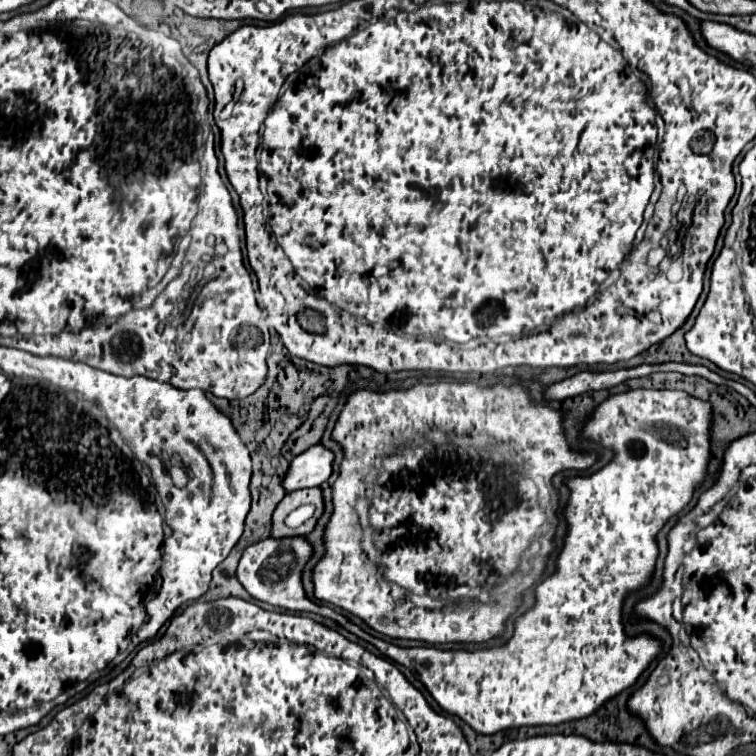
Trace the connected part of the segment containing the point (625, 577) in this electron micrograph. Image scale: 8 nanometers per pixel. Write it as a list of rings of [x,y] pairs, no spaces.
[[[636,389],[608,397],[584,425],[582,435],[604,447],[612,447],[616,457],[594,475],[568,479],[572,493],[564,515],[570,527],[564,549],[556,561],[558,569],[552,577],[536,587],[536,607],[516,619],[514,637],[502,647],[478,651],[440,651],[436,647],[402,649],[362,631],[358,625],[350,623],[344,615],[332,611],[330,607],[314,605],[306,599],[302,589],[302,567],[312,553],[304,537],[282,541],[264,539],[246,547],[238,563],[236,577],[250,593],[250,597],[274,607],[282,607],[286,611],[316,613],[328,617],[359,639],[374,645],[388,659],[416,671],[436,703],[446,713],[464,719],[478,733],[490,735],[522,725],[558,725],[588,717],[610,697],[634,685],[650,661],[660,653],[658,639],[652,639],[650,635],[624,635],[622,601],[632,589],[638,589],[650,581],[658,557],[654,541],[656,533],[664,527],[666,519],[688,505],[694,489],[706,477],[710,455],[710,405],[686,395],[684,391]]]

